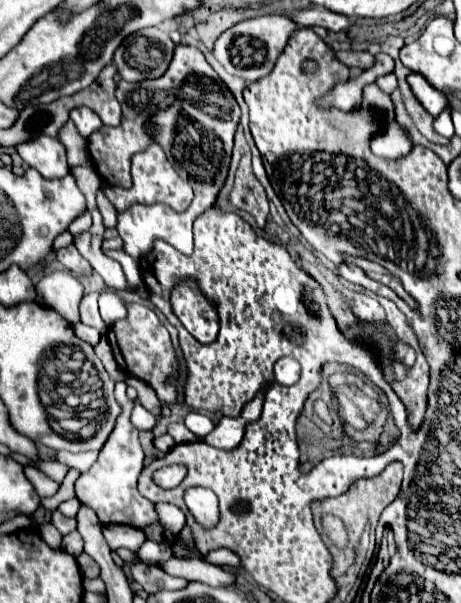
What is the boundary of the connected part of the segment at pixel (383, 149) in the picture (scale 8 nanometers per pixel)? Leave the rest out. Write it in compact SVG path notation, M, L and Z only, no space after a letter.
M395 119L390 120L386 128L374 135L370 141L372 152L387 159L398 159L406 155L410 147L410 137L406 135L406 131L402 131L402 126L398 125Z

